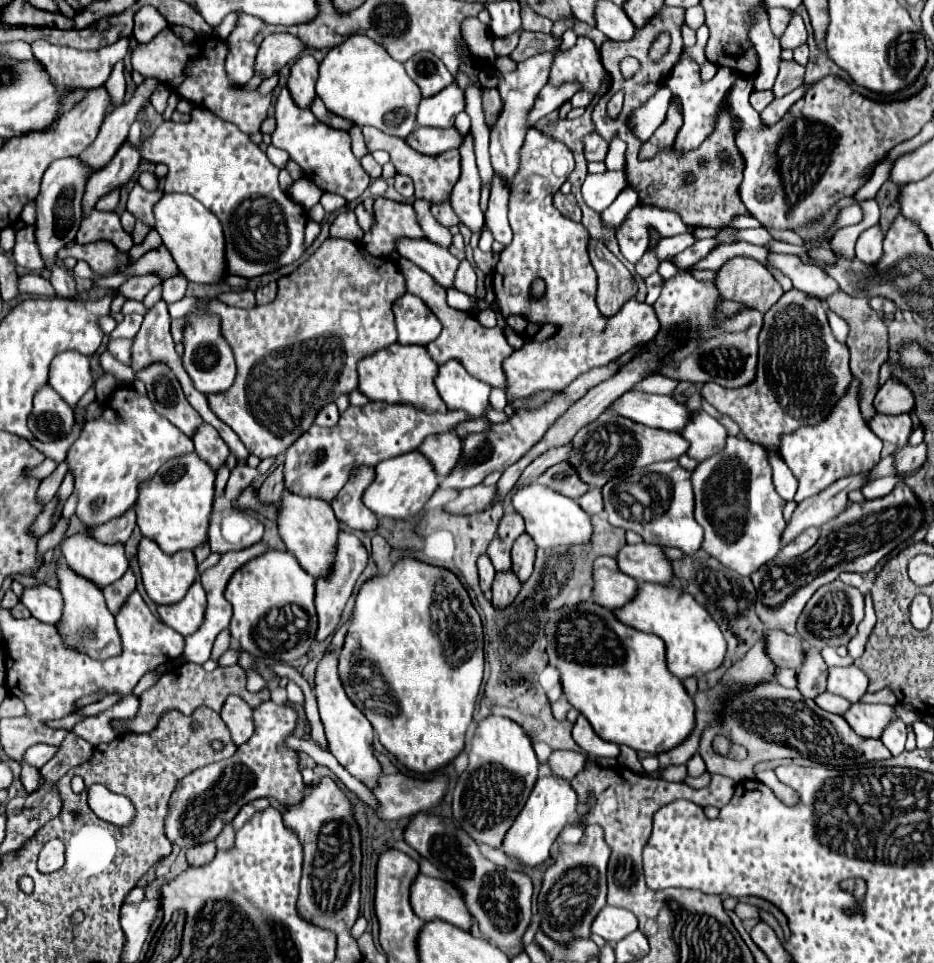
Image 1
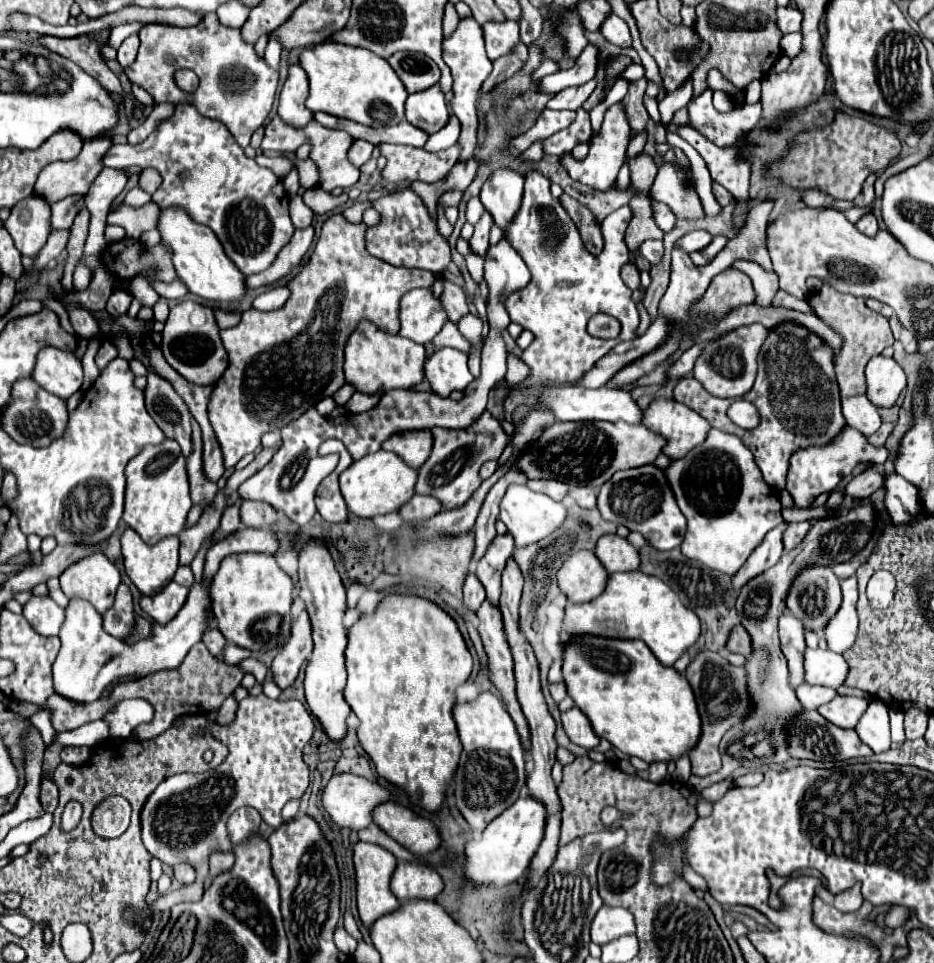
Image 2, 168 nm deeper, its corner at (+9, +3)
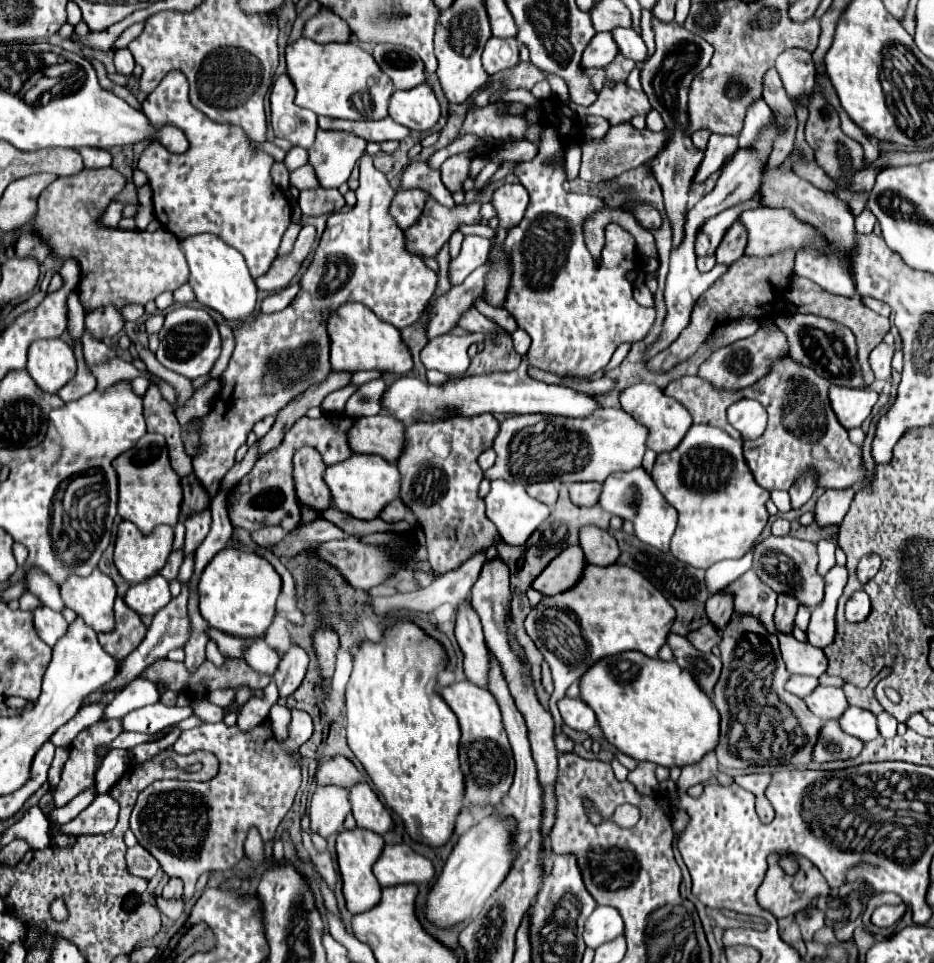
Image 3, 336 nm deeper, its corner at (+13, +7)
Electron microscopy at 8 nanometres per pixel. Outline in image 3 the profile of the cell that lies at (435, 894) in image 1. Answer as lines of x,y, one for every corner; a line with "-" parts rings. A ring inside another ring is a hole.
386,845
374,863
374,875
382,887
428,883
434,877
434,865
408,845

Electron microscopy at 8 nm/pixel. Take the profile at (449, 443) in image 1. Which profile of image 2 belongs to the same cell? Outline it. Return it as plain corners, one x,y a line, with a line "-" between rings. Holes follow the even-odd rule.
430,431
396,433
382,443
382,449
396,453
406,465
418,469
426,461
426,457
430,457
432,433

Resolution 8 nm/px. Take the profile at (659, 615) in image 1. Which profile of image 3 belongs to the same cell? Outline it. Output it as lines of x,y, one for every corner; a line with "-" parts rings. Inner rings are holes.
586,565
584,575
574,585
570,591
554,595
554,597
544,597
540,605
536,605
530,615
524,621
528,635
534,639
536,647
542,651
546,663
552,669
552,679
554,679
554,693
552,701
556,703
560,697
564,697
566,689
582,677
582,673
594,665
598,659
606,655
616,655
628,649
640,649
648,657
658,657
660,647
666,643
672,625
674,625
674,607
662,593
642,577
642,573
624,567
624,565
608,565
608,567
596,567
596,565

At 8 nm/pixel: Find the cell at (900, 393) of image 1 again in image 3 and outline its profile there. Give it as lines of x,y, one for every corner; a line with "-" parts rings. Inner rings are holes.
880,343
880,345
870,353
870,367
872,367
876,379
884,379
884,381
890,379
892,353
894,353
894,347
890,347
890,345
886,345
886,343

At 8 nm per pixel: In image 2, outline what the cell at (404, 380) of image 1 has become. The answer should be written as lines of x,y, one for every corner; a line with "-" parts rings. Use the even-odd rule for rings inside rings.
360,321
350,333
344,349
344,375
346,381
356,385
358,391
362,393
376,393
382,389
410,389
412,385
422,381
422,367
426,361
426,351
422,345
402,337
402,335
392,335
380,329
378,325
370,321

